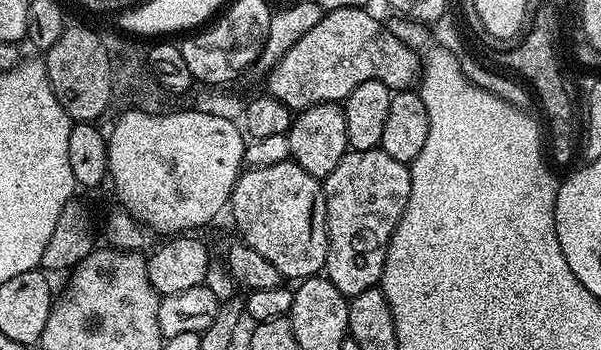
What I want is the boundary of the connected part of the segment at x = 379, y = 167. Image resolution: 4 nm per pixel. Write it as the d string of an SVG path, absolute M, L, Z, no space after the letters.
M380 147L346 152L339 167L324 178L325 222L329 232L324 276L347 299L374 288L380 282L391 235L407 207L411 193L409 165L391 159Z

